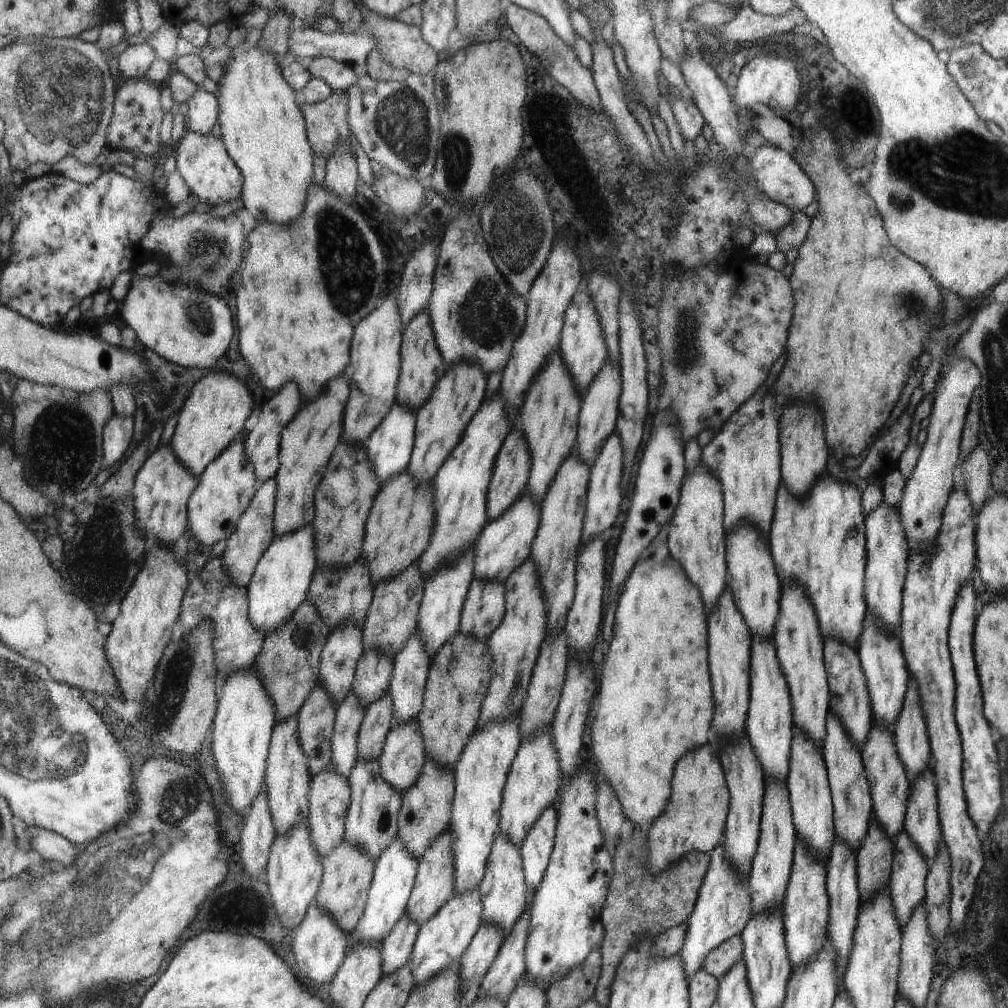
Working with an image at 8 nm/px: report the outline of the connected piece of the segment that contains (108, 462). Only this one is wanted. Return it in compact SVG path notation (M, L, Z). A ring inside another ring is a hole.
M114 414L110 418L109 424L106 424L105 430L105 465L106 468L112 468L120 464L134 440L135 434L135 416L122 416Z

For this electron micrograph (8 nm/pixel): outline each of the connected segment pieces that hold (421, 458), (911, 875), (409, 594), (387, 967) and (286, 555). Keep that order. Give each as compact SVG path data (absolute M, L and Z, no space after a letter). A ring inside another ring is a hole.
M463 361L450 369L435 387L433 394L417 411L417 440L408 474L426 485L435 480L438 470L450 457L452 450L461 442L464 432L481 410L488 387L486 375L475 363Z
M903 829L893 840L893 863L888 889L898 921L903 926L911 920L918 910L918 904L924 900L928 862L924 862L924 856L913 846Z
M415 561L400 574L374 586L372 606L368 610L370 614L362 624L364 651L382 650L384 654L394 656L409 644L410 636L417 632L421 603L424 602L425 582L424 572L418 568L418 562Z
M404 917L381 941L381 968L384 976L396 973L410 961L419 926L409 917Z
M311 523L298 530L292 530L284 536L275 535L257 565L252 582L247 587L249 618L254 628L268 635L293 619L298 608L301 608L309 598L310 584L318 568L317 562L317 549L314 546L314 530Z

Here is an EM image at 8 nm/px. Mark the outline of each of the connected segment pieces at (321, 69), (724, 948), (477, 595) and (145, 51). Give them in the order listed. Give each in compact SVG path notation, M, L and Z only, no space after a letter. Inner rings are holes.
M320 56L320 58L312 58L306 62L306 66L310 68L310 74L314 78L319 78L333 90L346 91L350 86L354 86L358 82L357 70L354 70L347 64Z
M734 935L732 939L725 940L709 952L702 962L702 970L720 980L744 957L743 952L741 936Z
M474 576L461 617L460 634L480 642L497 631L505 617L505 586Z
M150 44L130 45L119 57L123 79L145 79L157 58L158 53Z

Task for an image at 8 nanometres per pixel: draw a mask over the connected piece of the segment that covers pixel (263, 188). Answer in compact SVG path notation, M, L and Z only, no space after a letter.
M260 46L247 52L234 51L234 60L228 64L228 72L224 82L219 85L220 124L223 139L226 141L230 154L236 164L245 173L245 187L242 196L245 208L260 224L274 222L274 224L292 224L302 216L306 208L306 194L310 192L310 182L314 176L312 166L312 149L306 140L306 128L300 108L300 97L297 92L280 76L276 70L276 60L270 52L262 50Z

